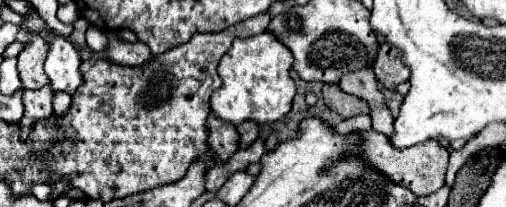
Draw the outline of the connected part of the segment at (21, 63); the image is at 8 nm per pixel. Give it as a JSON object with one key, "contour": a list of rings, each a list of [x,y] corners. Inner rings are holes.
{"contour":[[[36,33],[28,35],[28,45],[18,55],[18,73],[24,89],[40,89],[48,83],[48,75],[44,71],[44,59],[48,53],[48,45]]]}

